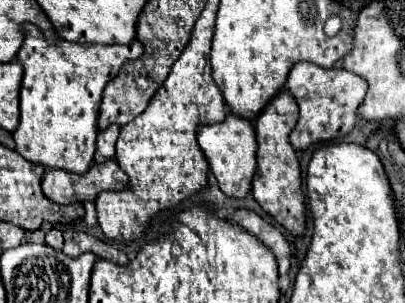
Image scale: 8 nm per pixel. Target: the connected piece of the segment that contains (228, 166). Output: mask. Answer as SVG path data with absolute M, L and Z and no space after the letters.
M227 116L221 124L209 124L201 126L197 134L199 146L209 160L211 172L215 174L219 188L231 196L231 198L245 198L251 192L251 180L255 174L255 152L257 152L257 140L255 140L255 128L253 122L237 116Z

